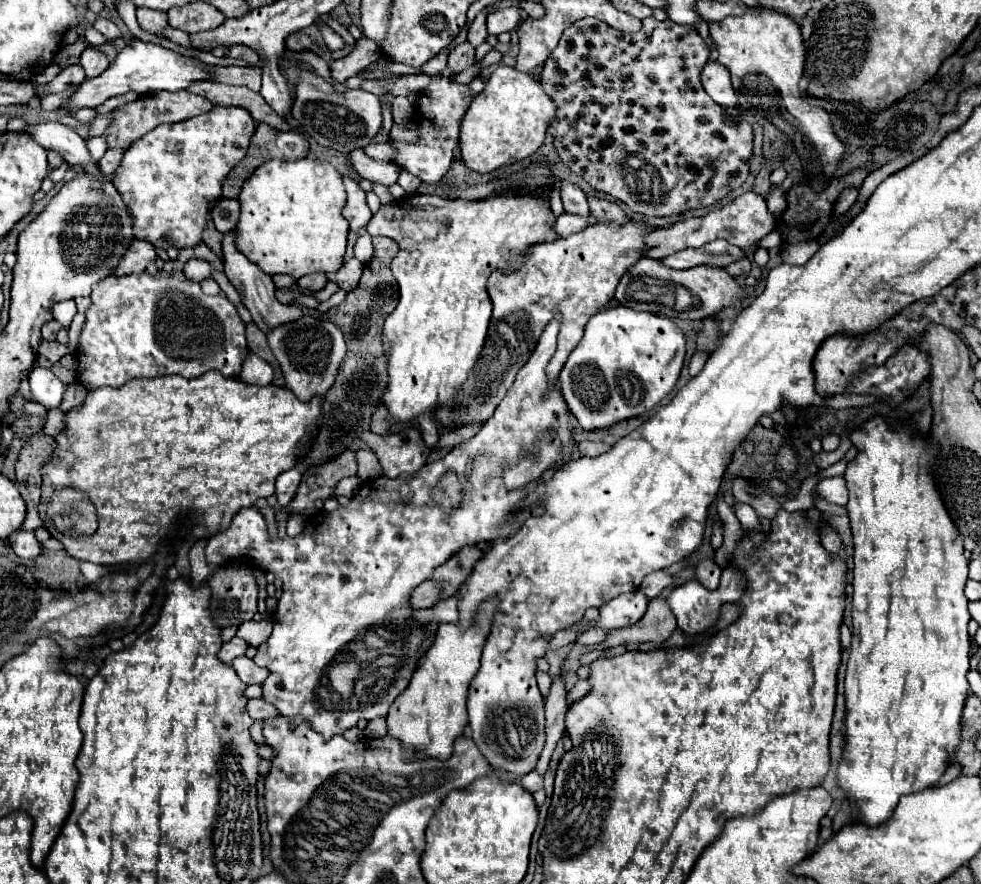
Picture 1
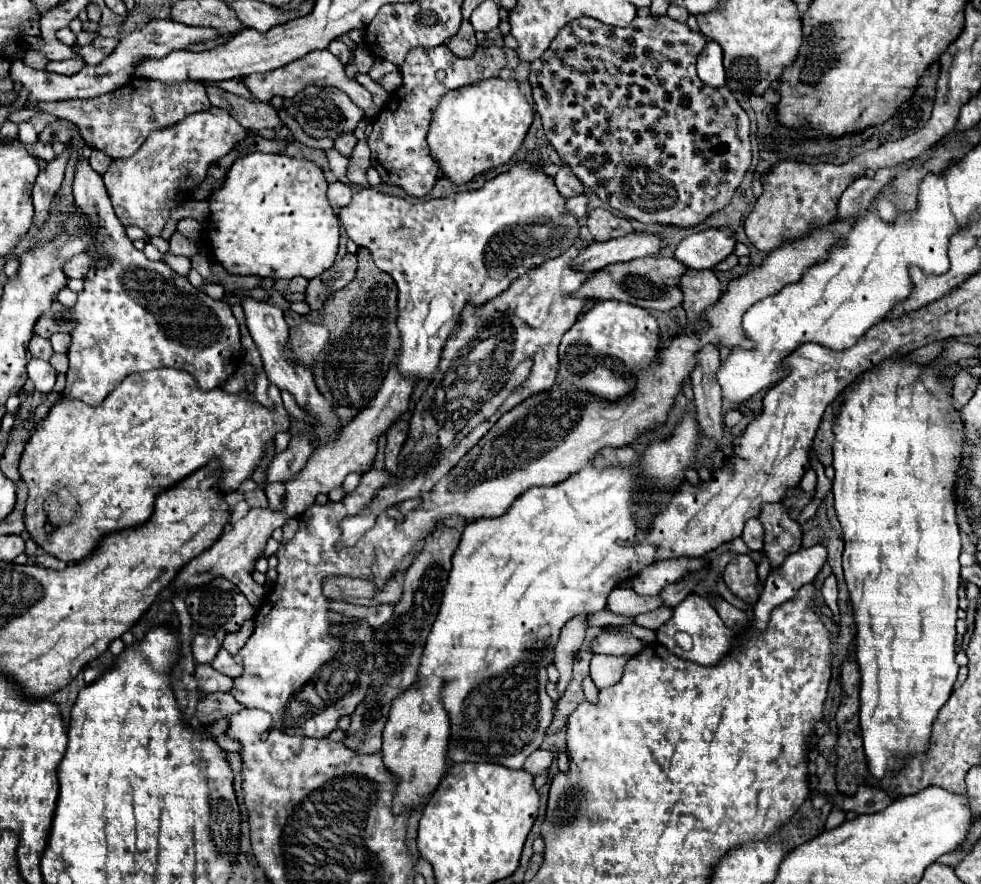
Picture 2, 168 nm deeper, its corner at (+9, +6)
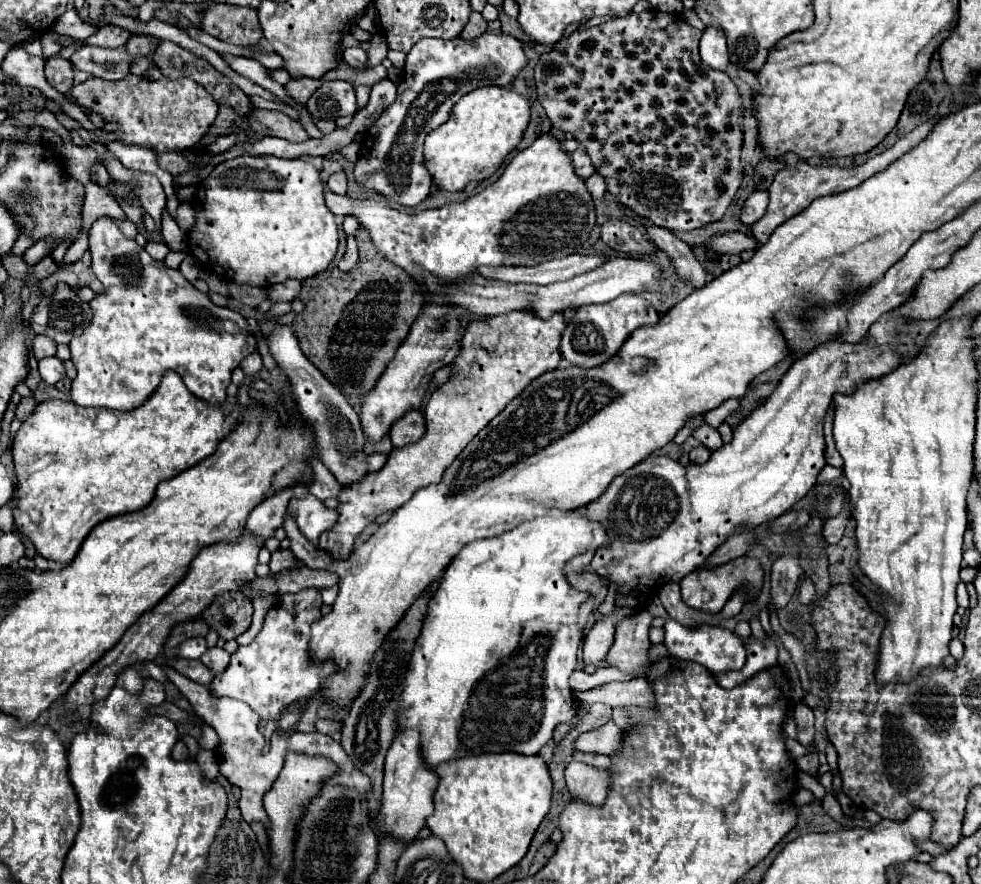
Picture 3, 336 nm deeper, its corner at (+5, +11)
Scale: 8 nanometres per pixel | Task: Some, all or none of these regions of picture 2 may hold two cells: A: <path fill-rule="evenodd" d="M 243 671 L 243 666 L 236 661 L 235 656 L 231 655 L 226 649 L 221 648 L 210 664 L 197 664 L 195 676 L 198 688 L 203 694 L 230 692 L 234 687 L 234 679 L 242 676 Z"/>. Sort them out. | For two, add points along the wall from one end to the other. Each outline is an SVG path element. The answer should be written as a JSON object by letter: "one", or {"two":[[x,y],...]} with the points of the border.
{"A":{"two":[[208,664],[219,672],[234,678]]}}

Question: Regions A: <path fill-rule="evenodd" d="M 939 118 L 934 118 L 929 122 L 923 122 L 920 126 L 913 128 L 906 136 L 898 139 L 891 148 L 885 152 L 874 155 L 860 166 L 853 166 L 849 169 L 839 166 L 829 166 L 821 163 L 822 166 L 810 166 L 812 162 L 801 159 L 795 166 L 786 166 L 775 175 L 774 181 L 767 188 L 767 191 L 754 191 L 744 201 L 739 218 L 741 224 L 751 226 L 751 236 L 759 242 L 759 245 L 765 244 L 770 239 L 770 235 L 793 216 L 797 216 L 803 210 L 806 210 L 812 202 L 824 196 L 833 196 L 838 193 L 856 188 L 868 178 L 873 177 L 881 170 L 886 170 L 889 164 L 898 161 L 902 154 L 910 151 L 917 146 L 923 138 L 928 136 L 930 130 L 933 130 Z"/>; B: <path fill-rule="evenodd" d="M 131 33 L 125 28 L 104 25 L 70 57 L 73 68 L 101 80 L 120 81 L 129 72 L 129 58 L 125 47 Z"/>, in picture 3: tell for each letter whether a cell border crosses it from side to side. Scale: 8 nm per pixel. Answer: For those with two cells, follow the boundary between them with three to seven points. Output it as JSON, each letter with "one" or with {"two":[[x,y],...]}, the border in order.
{"A":{"two":[[767,191],[768,203],[763,216],[750,225]]},"B":{"two":[[83,45],[88,44],[105,48],[124,46]]}}

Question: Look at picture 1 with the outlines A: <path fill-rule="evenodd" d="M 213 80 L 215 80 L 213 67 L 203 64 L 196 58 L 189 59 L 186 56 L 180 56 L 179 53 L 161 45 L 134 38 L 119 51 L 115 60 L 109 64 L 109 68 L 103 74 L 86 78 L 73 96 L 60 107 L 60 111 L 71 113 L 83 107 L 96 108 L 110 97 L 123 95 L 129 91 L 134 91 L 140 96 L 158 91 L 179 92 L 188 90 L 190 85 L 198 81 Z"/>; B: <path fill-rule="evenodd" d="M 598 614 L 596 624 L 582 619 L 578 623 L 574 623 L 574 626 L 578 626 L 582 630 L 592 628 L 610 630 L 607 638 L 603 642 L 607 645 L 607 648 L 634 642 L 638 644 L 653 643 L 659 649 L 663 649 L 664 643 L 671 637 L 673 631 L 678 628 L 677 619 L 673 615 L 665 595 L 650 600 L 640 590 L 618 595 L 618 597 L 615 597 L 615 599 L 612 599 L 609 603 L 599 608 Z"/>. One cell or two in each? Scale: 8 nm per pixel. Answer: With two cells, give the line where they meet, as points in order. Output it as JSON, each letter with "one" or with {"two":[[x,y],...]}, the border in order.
{"A":"one","B":{"two":[[650,600],[639,620],[629,626],[610,630]]}}

